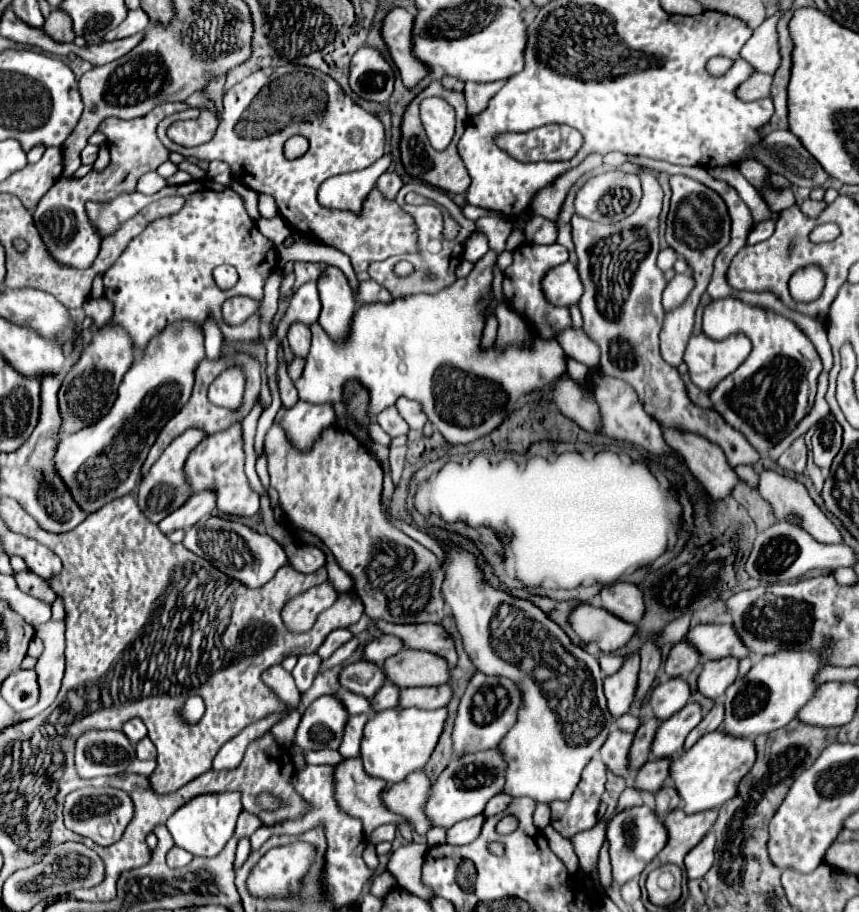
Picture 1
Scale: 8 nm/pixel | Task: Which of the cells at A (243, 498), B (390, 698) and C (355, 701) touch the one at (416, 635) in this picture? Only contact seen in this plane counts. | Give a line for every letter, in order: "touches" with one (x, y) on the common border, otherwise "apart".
A: apart
B: apart
C: apart

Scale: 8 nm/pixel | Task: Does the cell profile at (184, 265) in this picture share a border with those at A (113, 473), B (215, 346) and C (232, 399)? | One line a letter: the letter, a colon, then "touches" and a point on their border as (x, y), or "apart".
A: touches (170, 324)
B: touches (217, 326)
C: apart

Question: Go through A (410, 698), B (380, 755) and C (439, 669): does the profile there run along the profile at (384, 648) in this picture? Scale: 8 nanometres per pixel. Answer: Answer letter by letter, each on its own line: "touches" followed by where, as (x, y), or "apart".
A: apart
B: apart
C: touches (391, 656)

